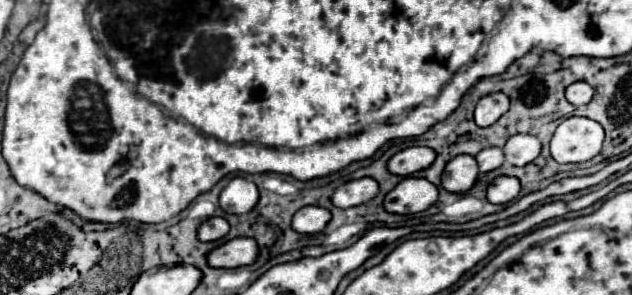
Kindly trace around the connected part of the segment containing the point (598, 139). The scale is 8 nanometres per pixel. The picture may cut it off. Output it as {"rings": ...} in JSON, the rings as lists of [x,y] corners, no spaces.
{"rings":[[[568,117],[554,131],[550,153],[559,164],[586,162],[601,152],[604,139],[600,123],[588,117]]]}

